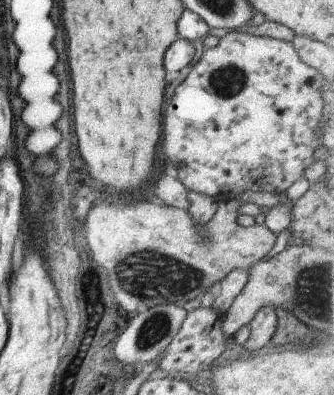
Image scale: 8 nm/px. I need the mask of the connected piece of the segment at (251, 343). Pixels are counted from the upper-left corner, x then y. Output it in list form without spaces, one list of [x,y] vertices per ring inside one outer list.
[[[262,307],[250,321],[251,333],[242,348],[248,354],[265,350],[270,345],[269,341],[273,338],[277,325],[278,316],[275,309]]]

